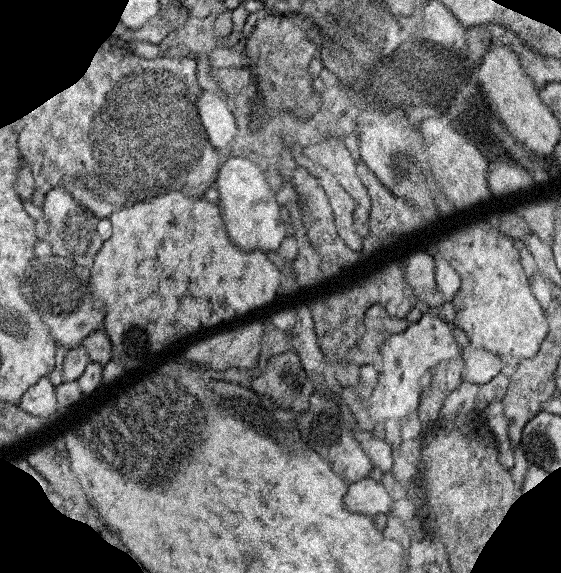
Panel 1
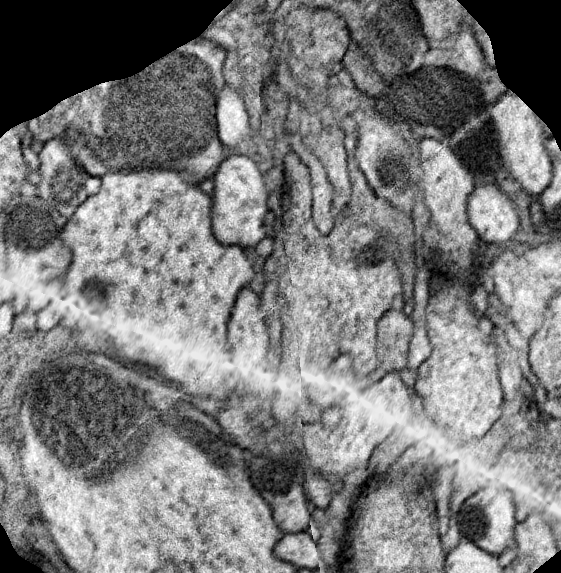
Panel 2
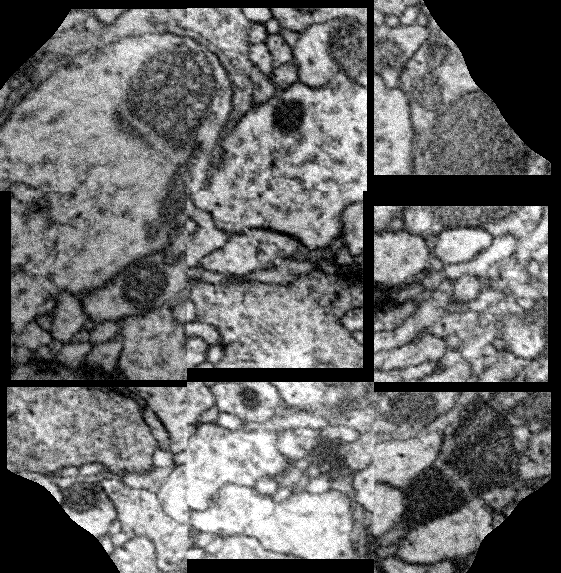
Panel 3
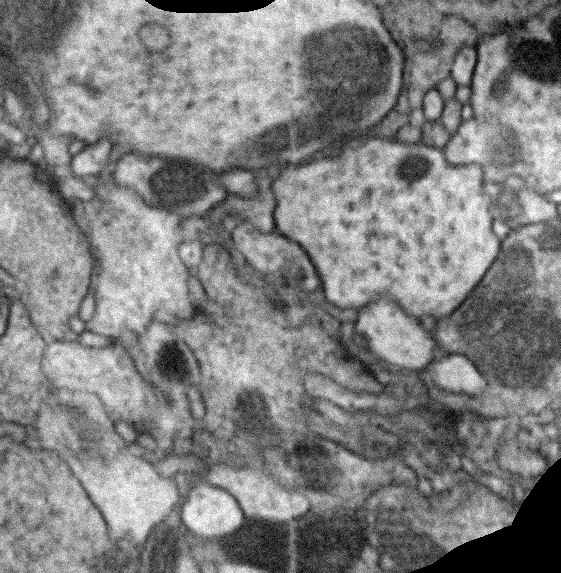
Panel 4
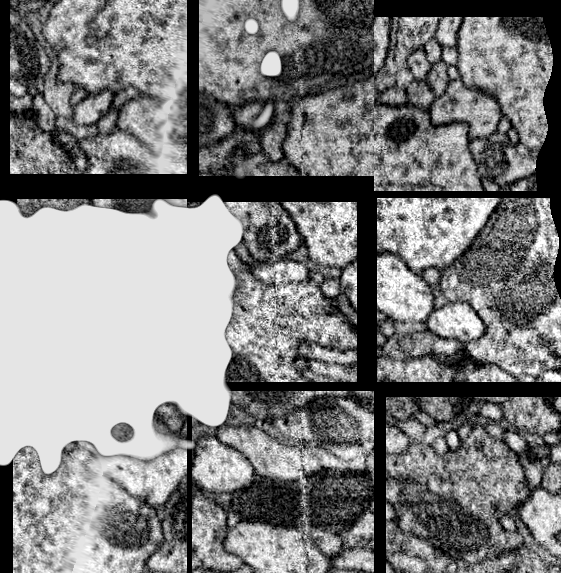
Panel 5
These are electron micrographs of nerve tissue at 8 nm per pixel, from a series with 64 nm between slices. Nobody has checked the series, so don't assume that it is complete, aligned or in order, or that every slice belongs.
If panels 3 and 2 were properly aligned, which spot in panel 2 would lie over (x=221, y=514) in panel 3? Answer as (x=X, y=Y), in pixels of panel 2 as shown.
(x=507, y=375)

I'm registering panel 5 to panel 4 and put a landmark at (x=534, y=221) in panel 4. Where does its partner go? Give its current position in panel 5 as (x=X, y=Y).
(x=523, y=178)

